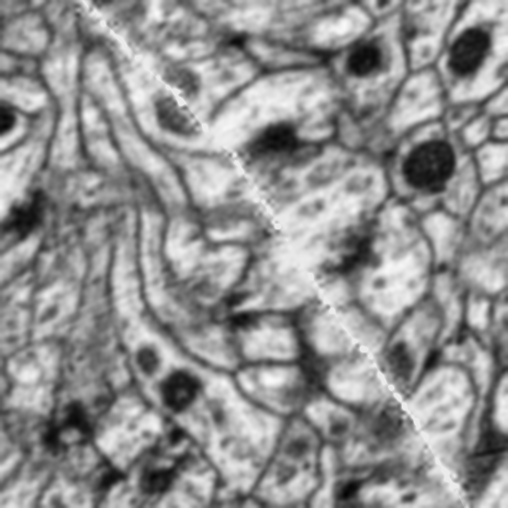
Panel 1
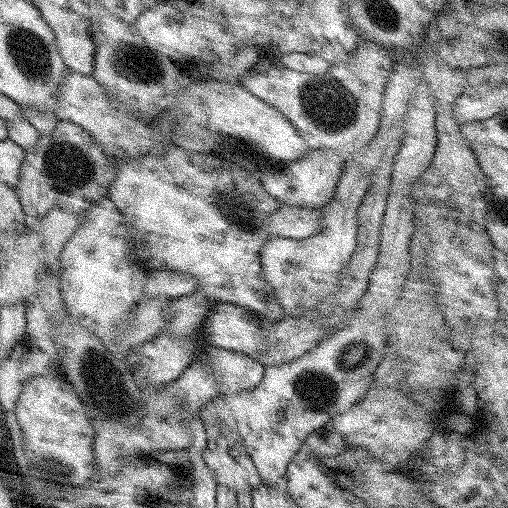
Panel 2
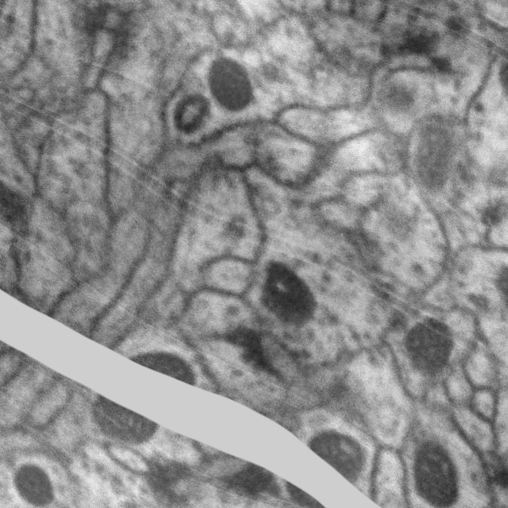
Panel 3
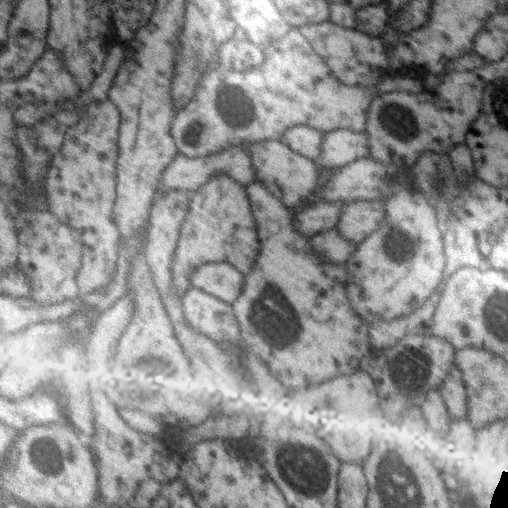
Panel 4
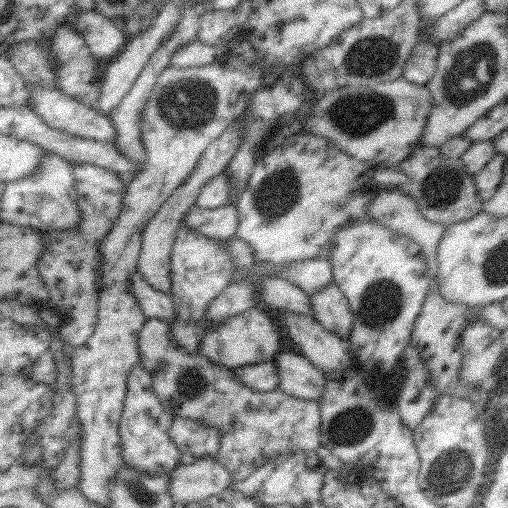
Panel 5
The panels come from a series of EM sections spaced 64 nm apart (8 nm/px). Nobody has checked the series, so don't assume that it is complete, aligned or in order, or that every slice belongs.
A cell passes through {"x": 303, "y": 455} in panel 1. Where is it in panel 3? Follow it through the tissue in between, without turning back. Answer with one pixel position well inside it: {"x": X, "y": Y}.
{"x": 356, "y": 45}

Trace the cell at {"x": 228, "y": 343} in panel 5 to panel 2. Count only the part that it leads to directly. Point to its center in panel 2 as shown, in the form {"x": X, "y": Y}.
{"x": 234, "y": 327}

